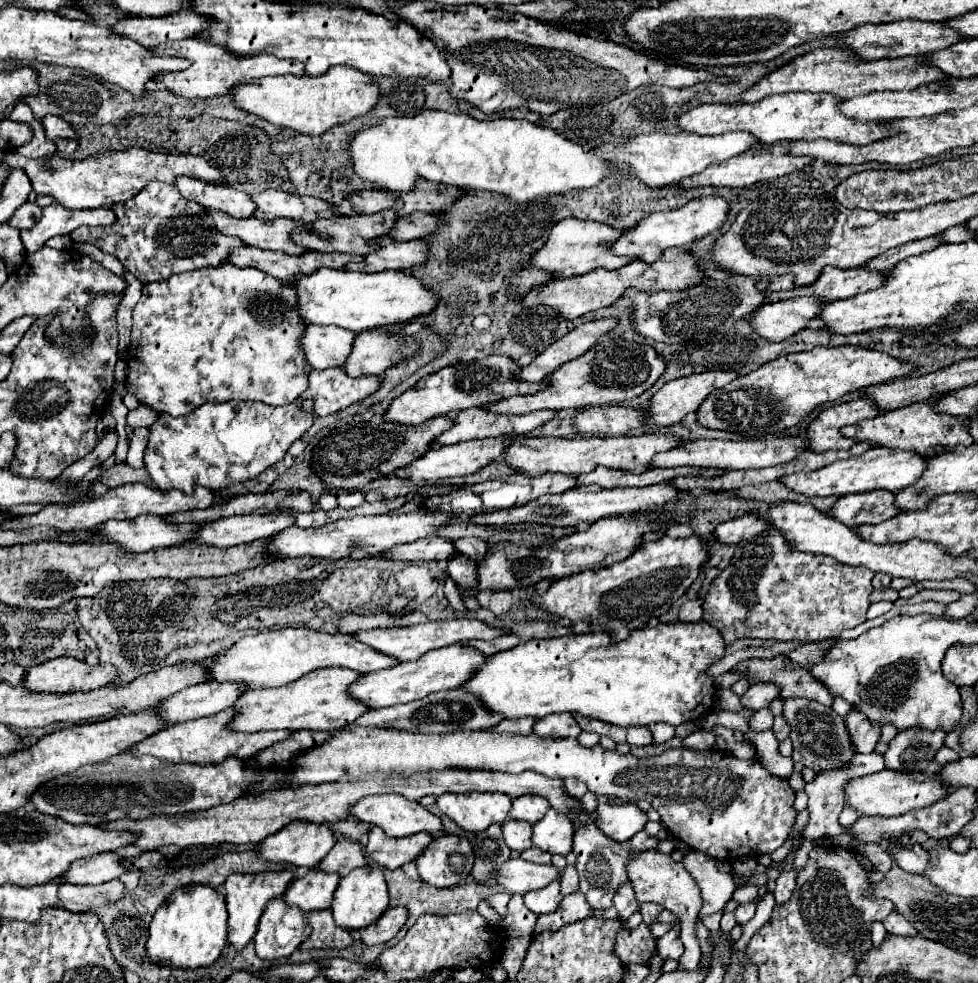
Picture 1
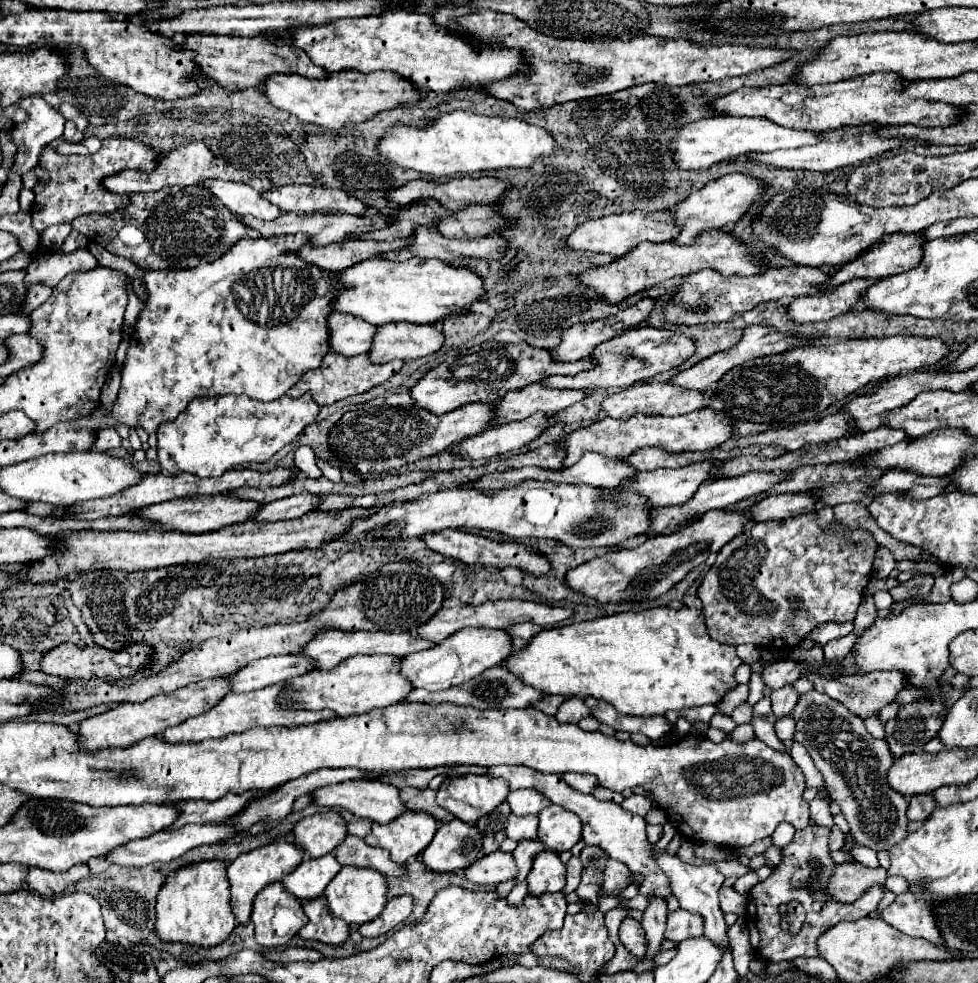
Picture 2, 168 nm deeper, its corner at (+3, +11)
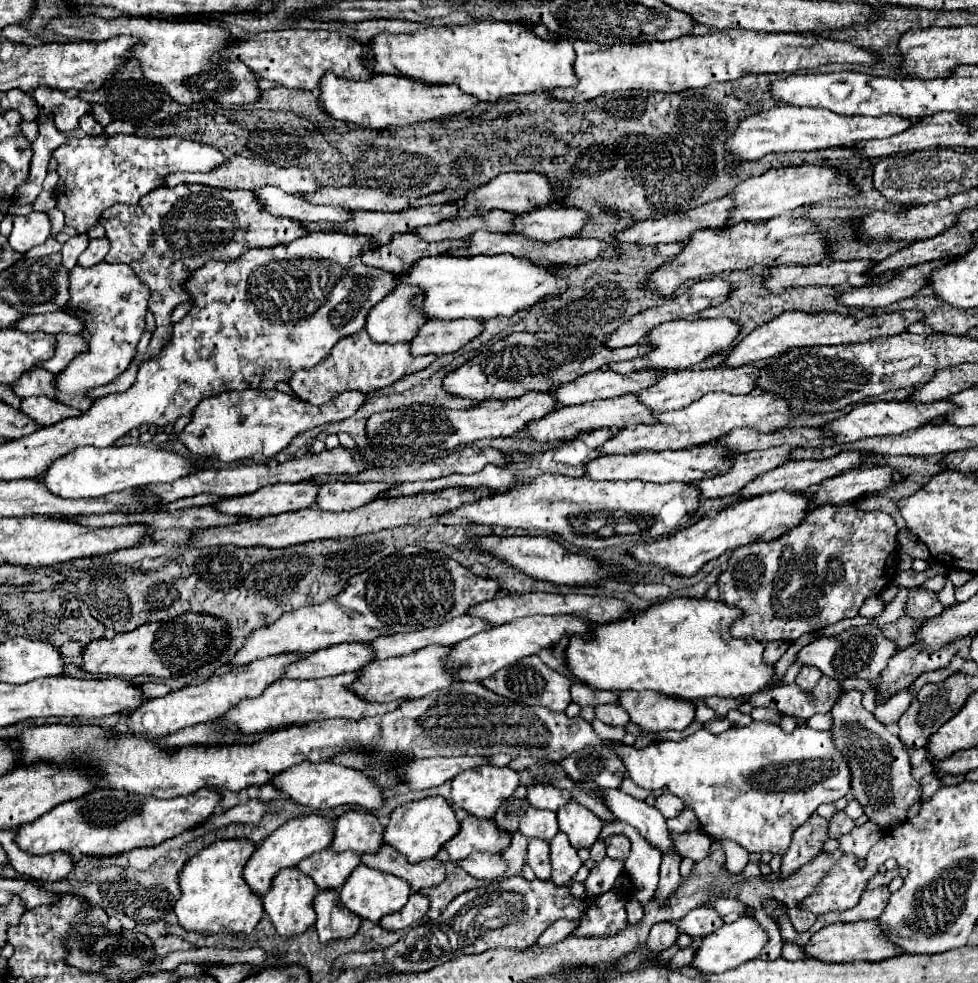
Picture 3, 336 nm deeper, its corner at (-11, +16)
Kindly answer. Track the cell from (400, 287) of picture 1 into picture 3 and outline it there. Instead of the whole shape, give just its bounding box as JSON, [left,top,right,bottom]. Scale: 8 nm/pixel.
[397,254,567,320]

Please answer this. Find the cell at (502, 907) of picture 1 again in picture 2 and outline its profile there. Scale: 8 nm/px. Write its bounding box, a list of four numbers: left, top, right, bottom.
[513,839,545,883]

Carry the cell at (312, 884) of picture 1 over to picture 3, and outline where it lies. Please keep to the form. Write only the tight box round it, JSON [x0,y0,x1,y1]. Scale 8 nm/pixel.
[297,848,361,890]

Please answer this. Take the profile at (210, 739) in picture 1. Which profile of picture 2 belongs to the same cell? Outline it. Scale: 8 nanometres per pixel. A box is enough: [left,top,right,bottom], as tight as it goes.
[161,685,333,743]

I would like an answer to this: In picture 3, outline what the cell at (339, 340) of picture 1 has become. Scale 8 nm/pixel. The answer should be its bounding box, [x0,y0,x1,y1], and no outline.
[367,284,429,342]

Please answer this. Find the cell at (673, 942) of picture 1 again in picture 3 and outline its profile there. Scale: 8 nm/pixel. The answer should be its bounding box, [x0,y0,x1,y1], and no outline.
[677,906,723,938]

